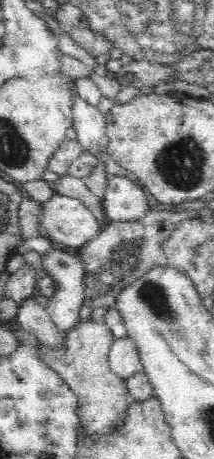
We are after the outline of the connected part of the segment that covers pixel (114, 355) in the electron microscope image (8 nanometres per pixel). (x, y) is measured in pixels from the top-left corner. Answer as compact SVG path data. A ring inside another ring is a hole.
M128 336L115 339L106 357L110 371L121 378L128 379L134 374L144 372L136 344Z

